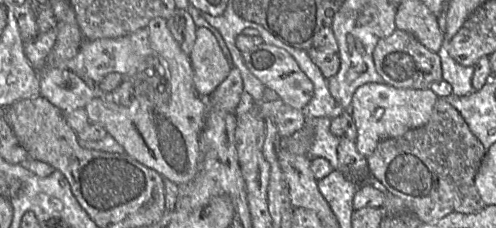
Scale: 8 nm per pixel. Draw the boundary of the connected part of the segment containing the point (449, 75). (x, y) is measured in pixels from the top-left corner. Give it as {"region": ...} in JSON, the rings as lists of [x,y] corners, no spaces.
{"region":[[[445,40],[437,51],[441,60],[442,80],[452,86],[452,94],[464,96],[474,91],[472,87],[473,66],[463,66],[457,63],[448,51],[448,41]]]}

